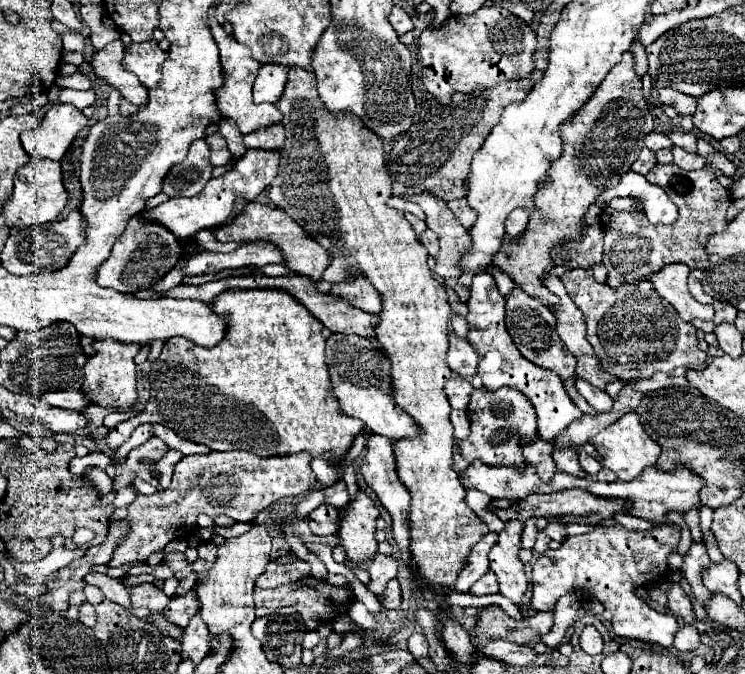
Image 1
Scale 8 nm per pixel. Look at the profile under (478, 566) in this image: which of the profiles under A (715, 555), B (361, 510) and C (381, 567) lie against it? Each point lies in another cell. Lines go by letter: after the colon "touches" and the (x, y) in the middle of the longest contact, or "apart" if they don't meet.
A: apart
B: apart
C: apart

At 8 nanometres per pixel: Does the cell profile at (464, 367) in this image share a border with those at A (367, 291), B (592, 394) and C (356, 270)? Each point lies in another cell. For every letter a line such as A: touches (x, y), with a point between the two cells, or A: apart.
A: apart
B: apart
C: touches (446, 354)

